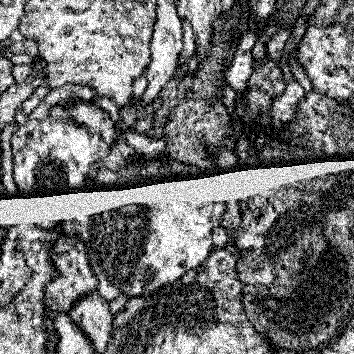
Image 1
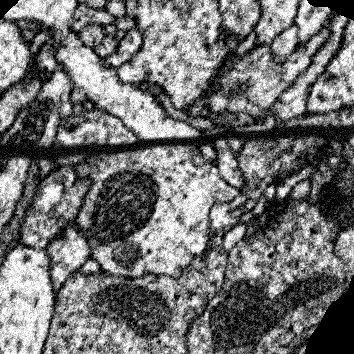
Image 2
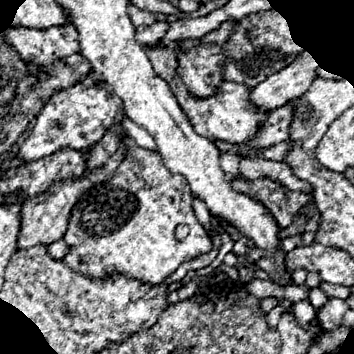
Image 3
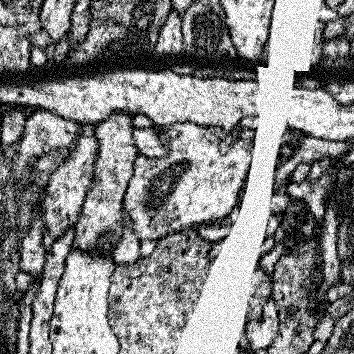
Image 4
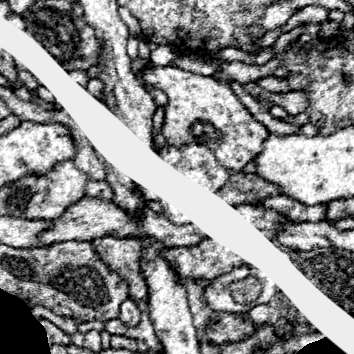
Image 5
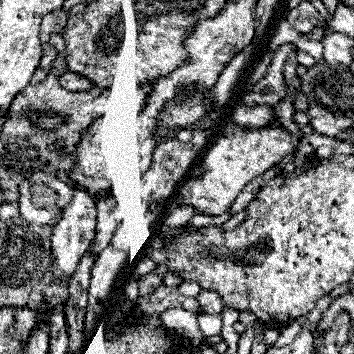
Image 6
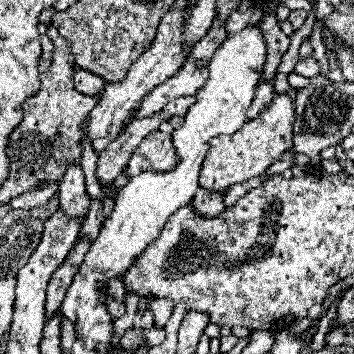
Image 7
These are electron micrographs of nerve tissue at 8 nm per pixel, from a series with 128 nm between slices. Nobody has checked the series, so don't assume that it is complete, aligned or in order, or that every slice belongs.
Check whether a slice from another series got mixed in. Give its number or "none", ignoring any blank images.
none

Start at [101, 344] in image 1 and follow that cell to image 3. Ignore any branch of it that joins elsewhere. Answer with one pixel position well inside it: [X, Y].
[44, 219]

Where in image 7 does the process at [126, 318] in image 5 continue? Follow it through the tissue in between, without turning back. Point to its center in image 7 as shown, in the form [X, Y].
[88, 83]

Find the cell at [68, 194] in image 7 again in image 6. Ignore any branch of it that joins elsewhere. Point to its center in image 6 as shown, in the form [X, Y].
[74, 237]

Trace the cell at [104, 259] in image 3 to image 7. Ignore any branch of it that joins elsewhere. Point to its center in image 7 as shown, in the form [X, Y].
[234, 160]

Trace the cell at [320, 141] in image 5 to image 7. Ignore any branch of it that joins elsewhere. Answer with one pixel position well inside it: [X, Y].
[142, 210]

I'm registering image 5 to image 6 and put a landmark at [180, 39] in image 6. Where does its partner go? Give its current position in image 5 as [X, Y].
[58, 254]

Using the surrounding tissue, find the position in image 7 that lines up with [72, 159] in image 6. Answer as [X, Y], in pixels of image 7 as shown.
[80, 151]

